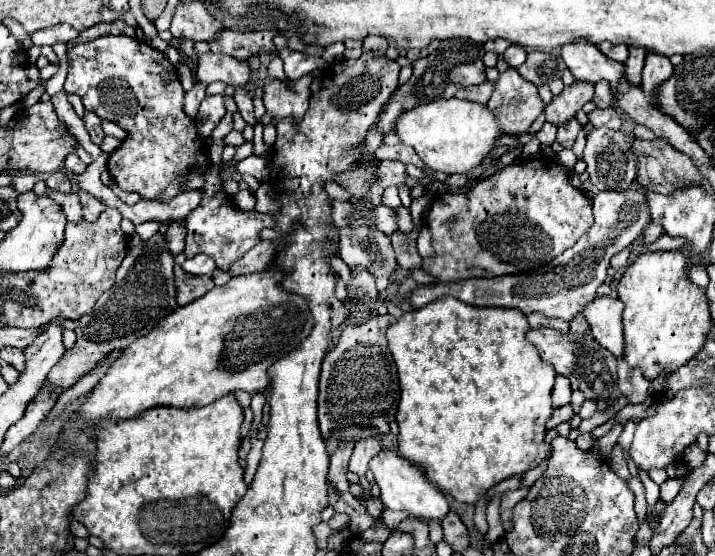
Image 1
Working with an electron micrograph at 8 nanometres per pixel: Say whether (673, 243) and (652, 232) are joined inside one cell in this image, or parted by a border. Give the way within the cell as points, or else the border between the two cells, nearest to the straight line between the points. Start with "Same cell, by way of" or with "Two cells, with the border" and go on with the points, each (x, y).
Two cells, with the border (641, 247), (647, 247), (648, 245), (653, 244), (653, 242), (656, 242), (659, 238), (661, 238), (661, 236), (664, 236), (666, 233)

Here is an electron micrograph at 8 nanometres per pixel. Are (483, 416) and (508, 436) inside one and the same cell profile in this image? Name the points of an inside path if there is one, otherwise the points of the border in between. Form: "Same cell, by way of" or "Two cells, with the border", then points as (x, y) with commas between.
Same cell, by way of (494, 428)

